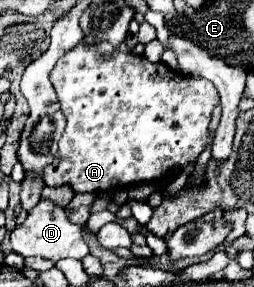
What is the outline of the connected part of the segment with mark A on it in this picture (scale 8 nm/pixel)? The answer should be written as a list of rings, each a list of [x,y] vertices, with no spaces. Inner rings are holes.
[[[81,41],[57,61],[51,71],[51,83],[67,119],[67,127],[59,141],[55,161],[45,169],[43,181],[49,187],[69,185],[75,193],[95,195],[117,193],[123,185],[135,187],[137,183],[159,181],[193,165],[199,153],[213,141],[209,121],[213,107],[219,101],[215,87],[207,79],[185,77],[161,61],[151,63],[145,57],[123,51],[113,51],[107,59],[103,57],[103,45],[89,47]]]

